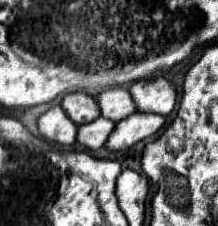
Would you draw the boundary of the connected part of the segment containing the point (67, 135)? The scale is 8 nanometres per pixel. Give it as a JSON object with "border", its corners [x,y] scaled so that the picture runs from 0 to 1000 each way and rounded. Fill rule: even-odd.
{"border":[[[252,465],[225,491],[206,491],[179,535],[170,535],[179,588],[243,633],[271,642],[335,642],[344,633],[344,597],[353,597],[353,553],[307,518],[307,500]]]}

